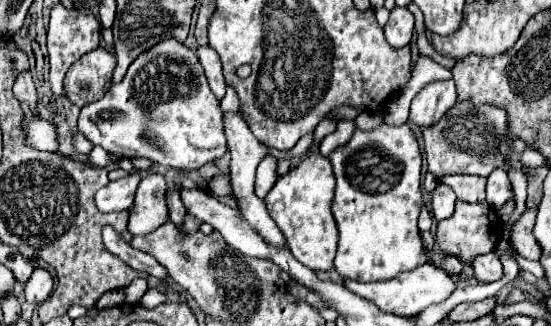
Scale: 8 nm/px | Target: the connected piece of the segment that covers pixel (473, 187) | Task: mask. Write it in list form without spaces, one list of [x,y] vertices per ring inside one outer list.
[[[455,174],[455,176],[443,176],[441,182],[451,186],[457,198],[463,202],[483,202],[485,200],[485,178],[483,176]]]

